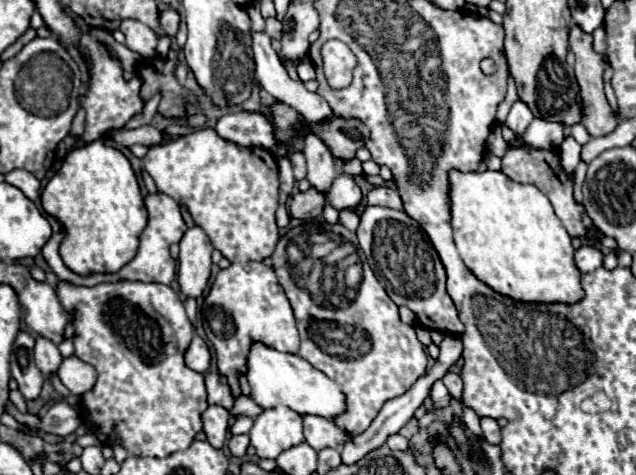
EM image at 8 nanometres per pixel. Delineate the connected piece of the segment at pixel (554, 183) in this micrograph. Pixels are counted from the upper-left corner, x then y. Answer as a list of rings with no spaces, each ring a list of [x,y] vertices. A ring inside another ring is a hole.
[[[517,147],[517,149],[507,149],[507,155],[503,157],[503,169],[507,177],[519,183],[529,183],[535,185],[539,191],[543,191],[551,205],[555,207],[555,215],[561,219],[565,229],[569,231],[571,237],[581,237],[581,239],[591,239],[597,243],[595,237],[589,235],[589,229],[593,229],[591,221],[585,215],[585,209],[575,203],[573,199],[573,179],[563,171],[559,165],[559,155],[549,149],[533,149],[533,147]]]

